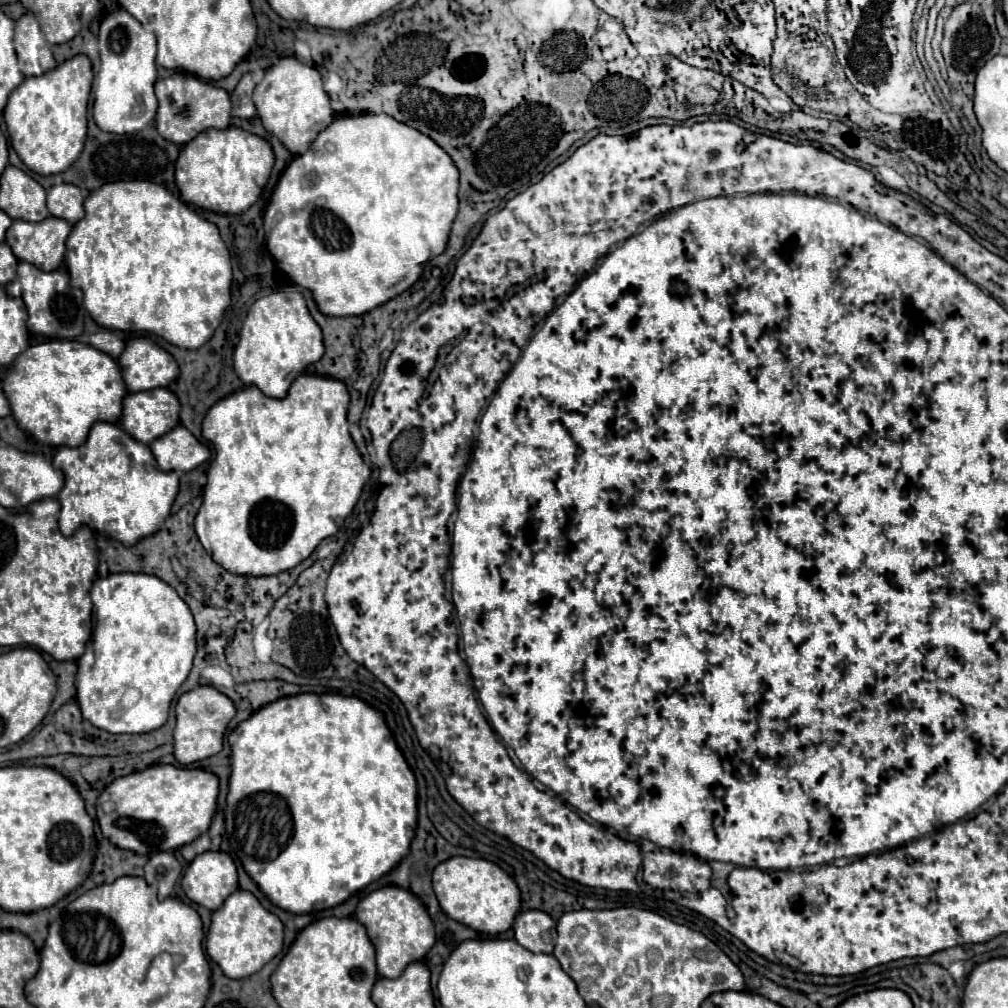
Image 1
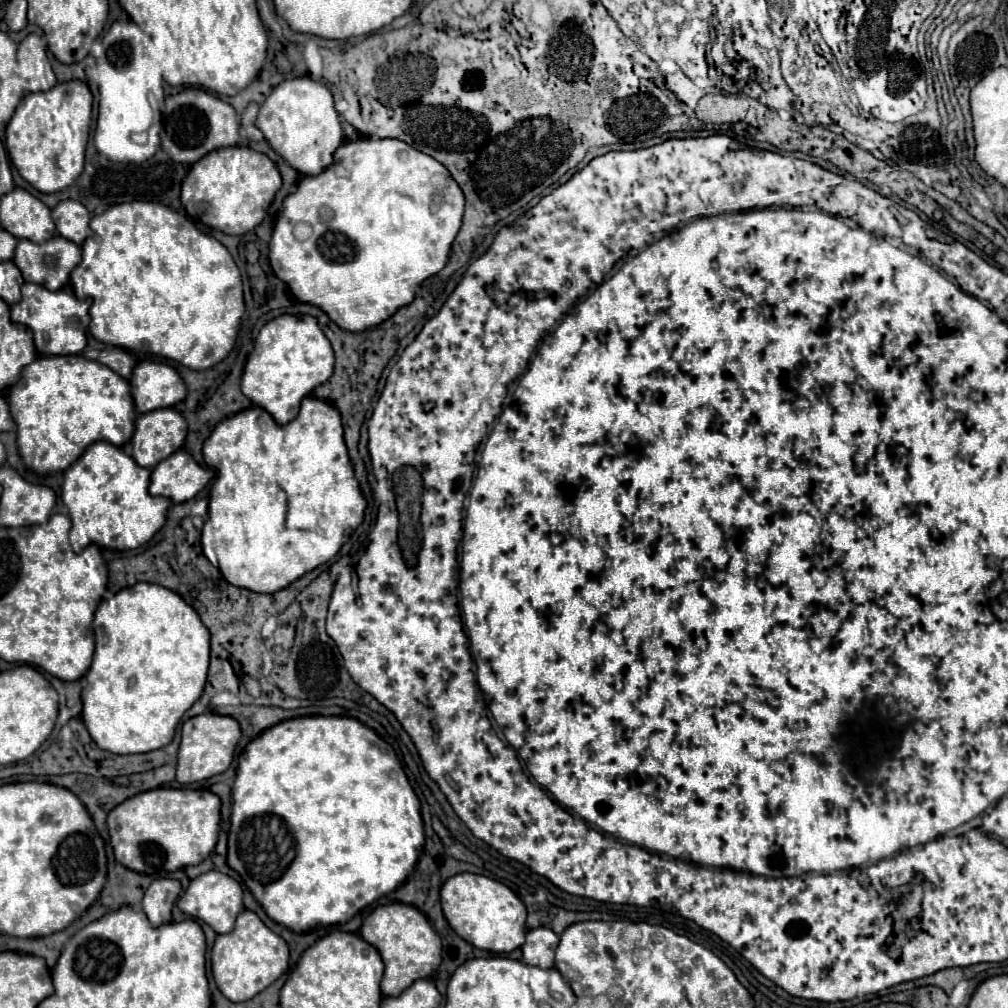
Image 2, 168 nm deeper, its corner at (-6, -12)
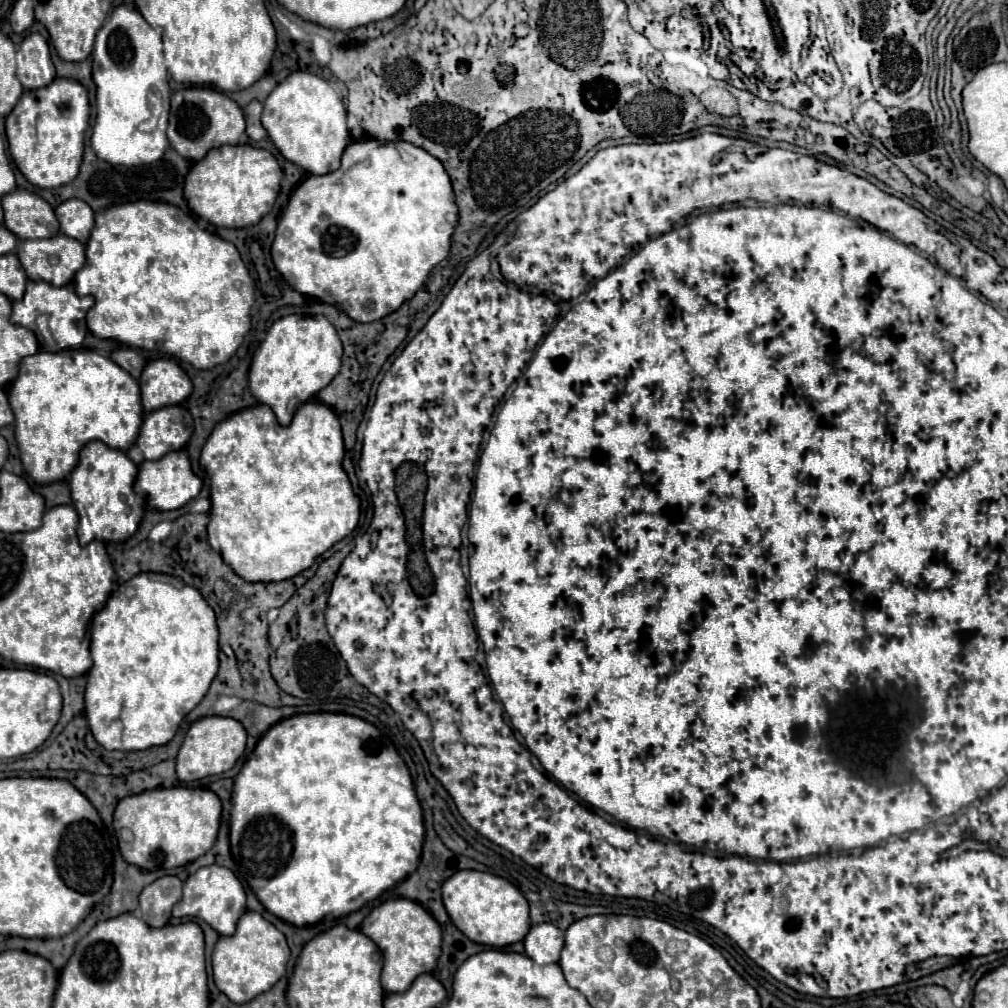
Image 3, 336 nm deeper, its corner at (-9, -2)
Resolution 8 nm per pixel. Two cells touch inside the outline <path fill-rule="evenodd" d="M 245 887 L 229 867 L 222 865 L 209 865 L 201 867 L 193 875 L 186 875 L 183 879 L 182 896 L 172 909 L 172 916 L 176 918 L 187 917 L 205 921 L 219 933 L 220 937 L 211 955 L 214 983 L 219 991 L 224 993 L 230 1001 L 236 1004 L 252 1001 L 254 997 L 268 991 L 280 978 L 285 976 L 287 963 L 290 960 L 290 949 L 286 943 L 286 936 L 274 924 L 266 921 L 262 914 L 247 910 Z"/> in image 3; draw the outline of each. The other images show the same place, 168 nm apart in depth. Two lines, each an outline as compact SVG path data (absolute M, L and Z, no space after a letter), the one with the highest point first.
M209 865L201 867L193 875L186 875L183 879L182 896L172 909L172 916L187 917L205 921L216 930L220 936L231 935L237 927L238 918L247 910L245 887L229 867Z
M246 910L238 918L234 933L220 936L214 946L211 966L216 987L236 1004L252 1001L260 993L268 991L287 972L291 951L286 939L284 933L266 921L262 914Z

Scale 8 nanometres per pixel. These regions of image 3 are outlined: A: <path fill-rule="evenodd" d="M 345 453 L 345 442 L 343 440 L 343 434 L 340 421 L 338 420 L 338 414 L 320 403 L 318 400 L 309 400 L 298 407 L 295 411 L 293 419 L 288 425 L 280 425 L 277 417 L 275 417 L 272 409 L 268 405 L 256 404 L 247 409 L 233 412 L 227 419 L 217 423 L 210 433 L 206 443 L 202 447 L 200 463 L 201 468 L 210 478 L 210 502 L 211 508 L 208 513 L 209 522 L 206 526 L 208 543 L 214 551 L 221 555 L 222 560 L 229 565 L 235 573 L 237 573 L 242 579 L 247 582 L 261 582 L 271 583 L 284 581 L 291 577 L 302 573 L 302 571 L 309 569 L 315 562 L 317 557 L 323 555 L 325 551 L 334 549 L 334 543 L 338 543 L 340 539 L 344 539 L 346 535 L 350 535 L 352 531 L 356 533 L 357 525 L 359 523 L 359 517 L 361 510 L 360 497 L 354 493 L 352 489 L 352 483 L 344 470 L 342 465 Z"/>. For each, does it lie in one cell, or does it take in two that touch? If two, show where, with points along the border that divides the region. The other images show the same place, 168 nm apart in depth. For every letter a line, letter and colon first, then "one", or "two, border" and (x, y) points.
A: one

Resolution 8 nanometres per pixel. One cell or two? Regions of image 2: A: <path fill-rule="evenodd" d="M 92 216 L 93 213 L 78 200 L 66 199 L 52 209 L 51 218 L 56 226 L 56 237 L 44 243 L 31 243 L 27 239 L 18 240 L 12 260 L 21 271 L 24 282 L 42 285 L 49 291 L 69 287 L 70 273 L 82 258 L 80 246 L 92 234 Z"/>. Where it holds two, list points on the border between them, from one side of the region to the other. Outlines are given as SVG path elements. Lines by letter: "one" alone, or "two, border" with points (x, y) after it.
A: two, border (56, 234), (72, 240), (79, 246)

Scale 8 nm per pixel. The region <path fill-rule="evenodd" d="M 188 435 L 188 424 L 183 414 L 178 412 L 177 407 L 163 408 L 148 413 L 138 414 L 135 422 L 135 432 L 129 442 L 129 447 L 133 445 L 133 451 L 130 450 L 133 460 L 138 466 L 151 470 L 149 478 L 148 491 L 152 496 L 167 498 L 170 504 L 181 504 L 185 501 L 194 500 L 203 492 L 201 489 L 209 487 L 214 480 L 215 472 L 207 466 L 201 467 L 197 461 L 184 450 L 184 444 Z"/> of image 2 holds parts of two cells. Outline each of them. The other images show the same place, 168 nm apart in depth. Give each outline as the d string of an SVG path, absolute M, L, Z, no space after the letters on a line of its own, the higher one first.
M177 407L138 414L135 422L135 432L129 442L129 447L133 445L133 451L130 450L130 453L138 466L151 470L163 459L167 459L167 456L184 448L187 435L187 421L183 418L183 414L178 412Z
M182 448L151 469L148 491L152 496L167 498L170 504L181 504L201 495L199 491L209 487L214 475L212 469L198 465Z

